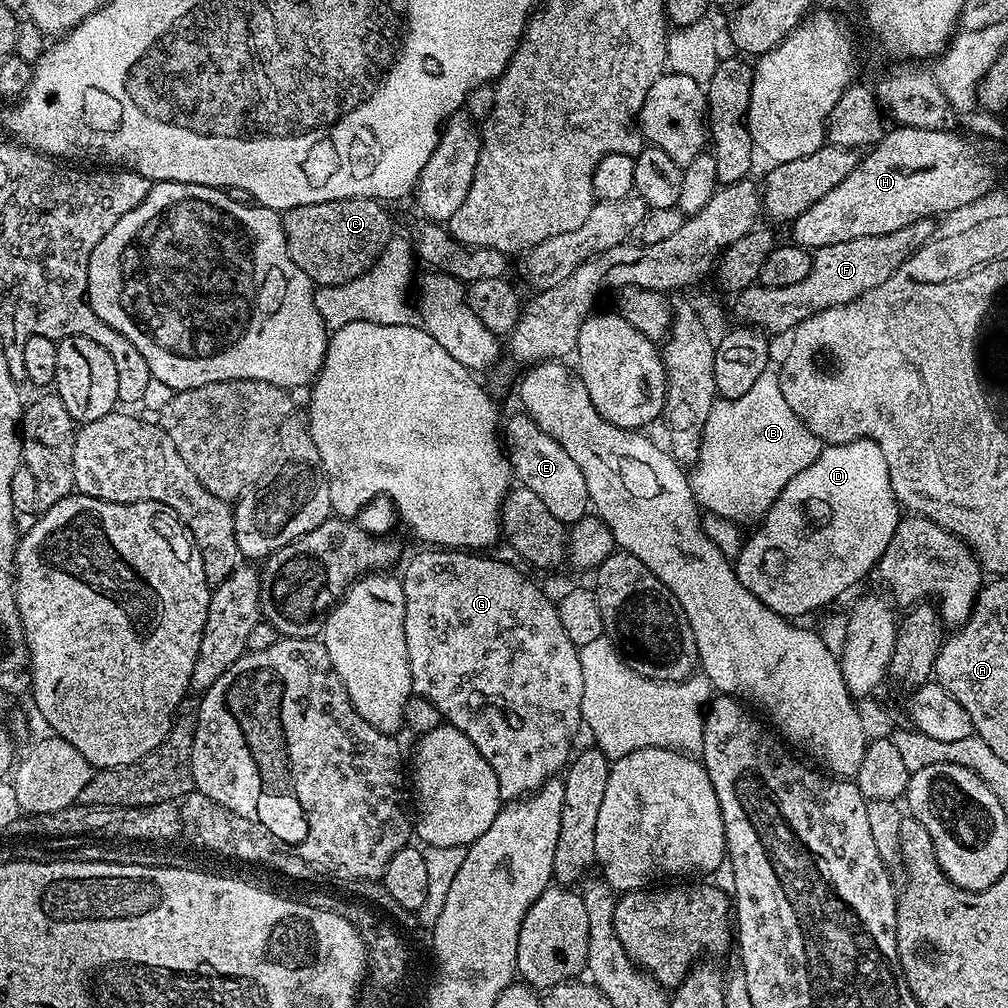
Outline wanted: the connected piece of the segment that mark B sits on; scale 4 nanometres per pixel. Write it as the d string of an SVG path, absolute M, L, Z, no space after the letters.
M770 366L762 370L746 394L733 400L717 398L714 402L710 418L706 418L706 426L702 430L700 453L690 468L688 484L692 488L692 497L705 513L713 512L736 524L747 526L751 520L759 521L768 513L778 494L782 494L786 482L790 482L794 474L802 474L802 470L806 470L806 466L818 458L821 447L821 440L800 421L794 410L790 410L782 394L779 371Z

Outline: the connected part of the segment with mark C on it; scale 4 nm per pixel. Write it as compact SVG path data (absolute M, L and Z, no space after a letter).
M346 198L294 206L283 213L286 250L316 286L338 286L358 278L392 240L392 220L383 203L366 198Z

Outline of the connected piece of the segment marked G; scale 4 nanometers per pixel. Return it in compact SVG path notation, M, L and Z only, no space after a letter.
M432 546L424 551L428 552L418 553L402 575L412 691L434 702L441 717L478 746L478 754L490 762L498 778L501 801L521 799L553 779L573 755L572 743L580 728L582 732L580 649L566 635L554 600L514 565L468 550Z

